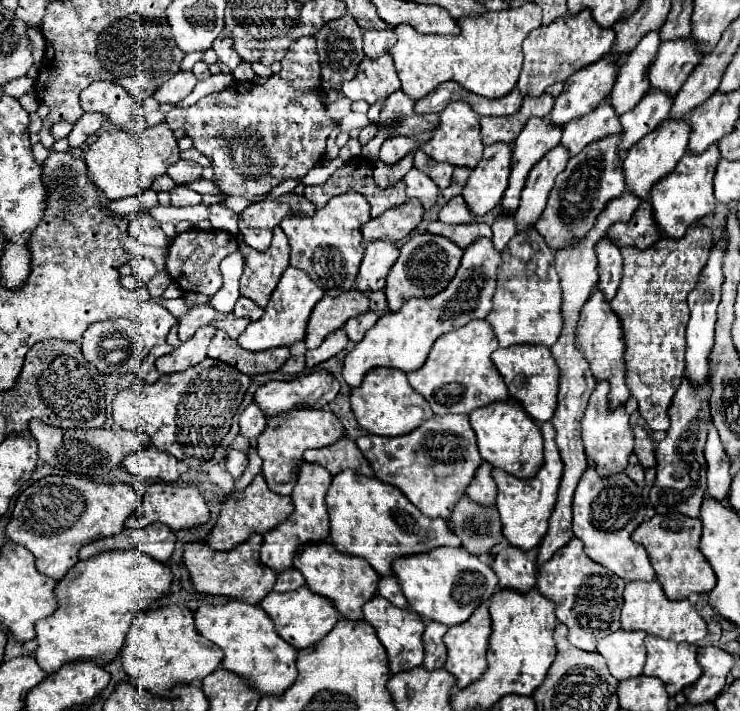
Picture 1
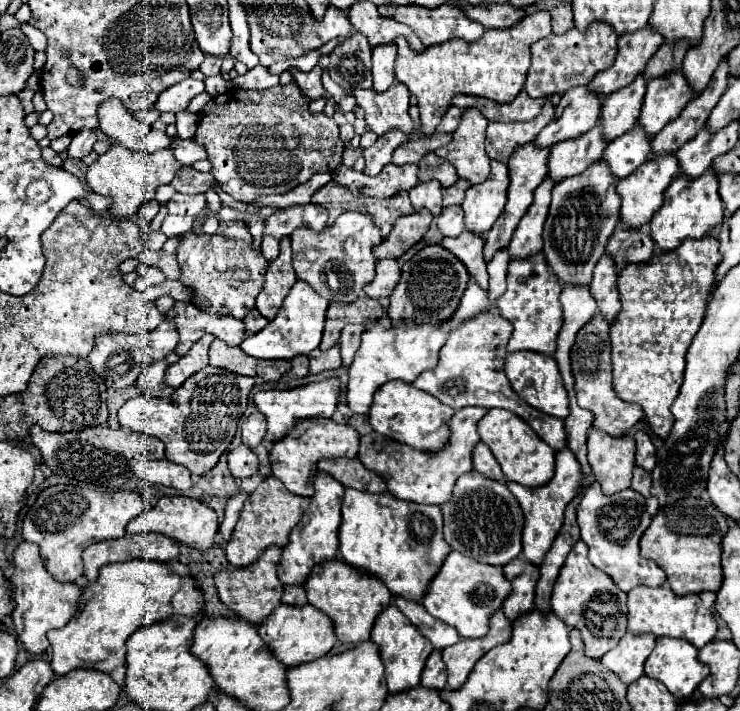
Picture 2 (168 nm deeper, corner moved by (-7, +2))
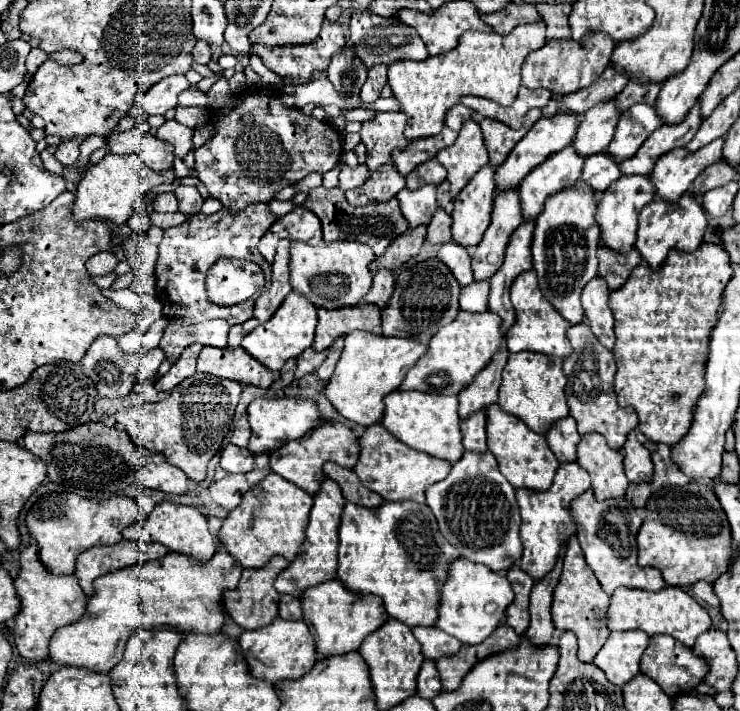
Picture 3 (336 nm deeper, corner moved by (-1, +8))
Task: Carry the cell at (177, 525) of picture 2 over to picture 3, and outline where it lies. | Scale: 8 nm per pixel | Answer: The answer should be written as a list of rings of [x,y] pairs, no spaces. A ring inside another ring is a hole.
[[[161,502],[155,506],[155,510],[147,516],[147,522],[129,526],[123,530],[123,538],[125,540],[135,540],[141,544],[151,544],[151,542],[159,542],[163,546],[167,546],[169,552],[177,552],[177,554],[185,554],[197,562],[207,562],[211,560],[211,556],[215,554],[215,538],[207,528],[207,518],[193,506],[183,506],[183,504],[175,504],[175,502]]]

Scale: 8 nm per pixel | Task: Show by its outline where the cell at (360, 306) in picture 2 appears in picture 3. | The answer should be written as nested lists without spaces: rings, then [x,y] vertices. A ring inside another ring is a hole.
[[[361,304],[355,308],[339,308],[339,310],[325,310],[319,308],[319,324],[315,330],[315,342],[313,342],[313,350],[321,352],[331,348],[331,344],[339,338],[345,336],[349,330],[365,330],[365,332],[379,332],[381,326],[381,308],[377,308],[375,304]]]

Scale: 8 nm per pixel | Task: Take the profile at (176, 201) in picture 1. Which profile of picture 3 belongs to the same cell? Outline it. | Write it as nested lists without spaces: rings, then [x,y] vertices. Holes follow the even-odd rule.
[[[173,192],[159,194],[153,200],[153,210],[155,212],[177,212],[177,198],[175,198],[175,194]]]

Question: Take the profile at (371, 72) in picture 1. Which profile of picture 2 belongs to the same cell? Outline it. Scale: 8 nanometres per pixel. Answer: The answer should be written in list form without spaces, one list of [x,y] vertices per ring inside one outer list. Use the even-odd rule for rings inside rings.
[[[403,82],[391,84],[389,90],[379,94],[377,90],[355,90],[357,104],[365,110],[365,122],[375,134],[385,134],[391,128],[399,128],[413,136],[415,124],[411,122],[409,110],[409,90]]]

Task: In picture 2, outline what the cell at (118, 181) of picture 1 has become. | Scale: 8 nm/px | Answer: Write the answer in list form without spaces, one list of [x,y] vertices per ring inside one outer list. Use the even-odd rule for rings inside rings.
[[[115,142],[109,146],[109,150],[105,154],[101,154],[89,166],[85,178],[87,178],[87,184],[91,186],[91,190],[113,198],[115,204],[111,208],[111,214],[117,218],[123,218],[123,216],[137,212],[143,202],[151,200],[155,196],[155,190],[161,184],[169,184],[179,168],[181,168],[181,162],[175,160],[171,146],[167,146],[165,150],[159,150],[155,154],[143,154],[137,150],[127,150],[125,146],[119,146]]]

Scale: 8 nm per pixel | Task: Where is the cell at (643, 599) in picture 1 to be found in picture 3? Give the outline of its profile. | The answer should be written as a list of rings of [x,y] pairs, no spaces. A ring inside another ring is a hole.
[[[667,586],[659,592],[617,588],[617,592],[611,596],[611,604],[607,610],[607,628],[609,630],[637,630],[639,628],[639,630],[645,630],[649,636],[669,634],[691,648],[697,636],[711,628],[711,618],[699,602],[695,602],[685,590],[675,586]]]

